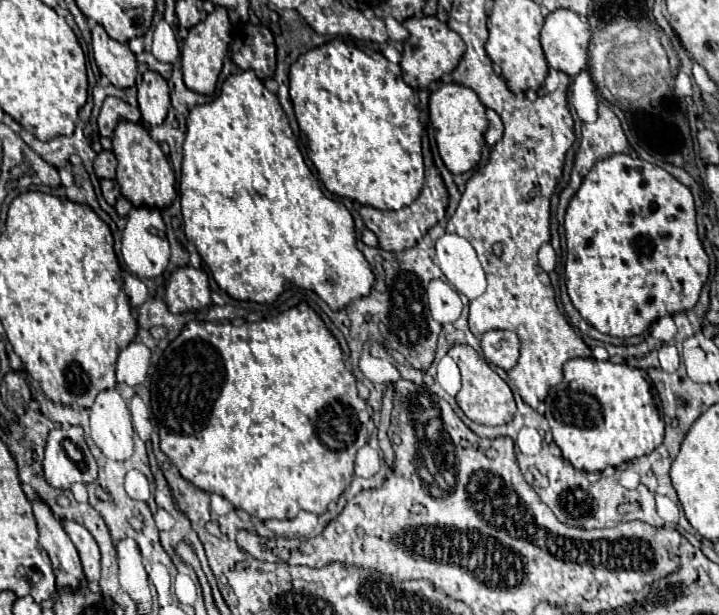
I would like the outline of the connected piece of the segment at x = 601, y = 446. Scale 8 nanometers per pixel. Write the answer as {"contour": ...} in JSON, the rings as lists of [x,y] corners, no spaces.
{"contour":[[[573,358],[563,364],[563,376],[563,382],[553,386],[545,398],[549,418],[547,422],[555,444],[563,452],[563,458],[569,460],[575,468],[597,472],[607,466],[619,466],[627,460],[653,452],[663,442],[665,422],[659,414],[645,370],[627,364],[615,364],[611,360],[599,362],[595,358]]]}

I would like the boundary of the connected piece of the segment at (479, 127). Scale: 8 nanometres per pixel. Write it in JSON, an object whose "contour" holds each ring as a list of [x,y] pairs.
{"contour":[[[457,82],[441,84],[435,92],[431,92],[429,98],[429,120],[435,128],[435,140],[439,154],[445,162],[445,166],[453,174],[463,174],[471,170],[479,158],[481,158],[481,146],[483,146],[483,132],[487,130],[487,118],[485,118],[485,106],[477,98],[473,90],[467,86],[461,86]]]}

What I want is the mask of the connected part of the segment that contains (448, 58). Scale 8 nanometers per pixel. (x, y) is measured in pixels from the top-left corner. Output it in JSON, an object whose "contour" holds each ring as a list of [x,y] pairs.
{"contour":[[[411,16],[403,20],[403,26],[409,30],[409,38],[403,42],[401,70],[403,80],[415,90],[427,88],[431,82],[439,80],[441,74],[449,74],[465,52],[461,36],[453,32],[445,22],[437,20],[437,16]]]}

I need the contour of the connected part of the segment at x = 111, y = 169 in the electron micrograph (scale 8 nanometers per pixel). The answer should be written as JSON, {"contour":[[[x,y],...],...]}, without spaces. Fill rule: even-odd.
{"contour":[[[101,150],[95,158],[95,174],[99,178],[115,178],[115,168],[117,168],[117,158],[113,154],[113,150]]]}

